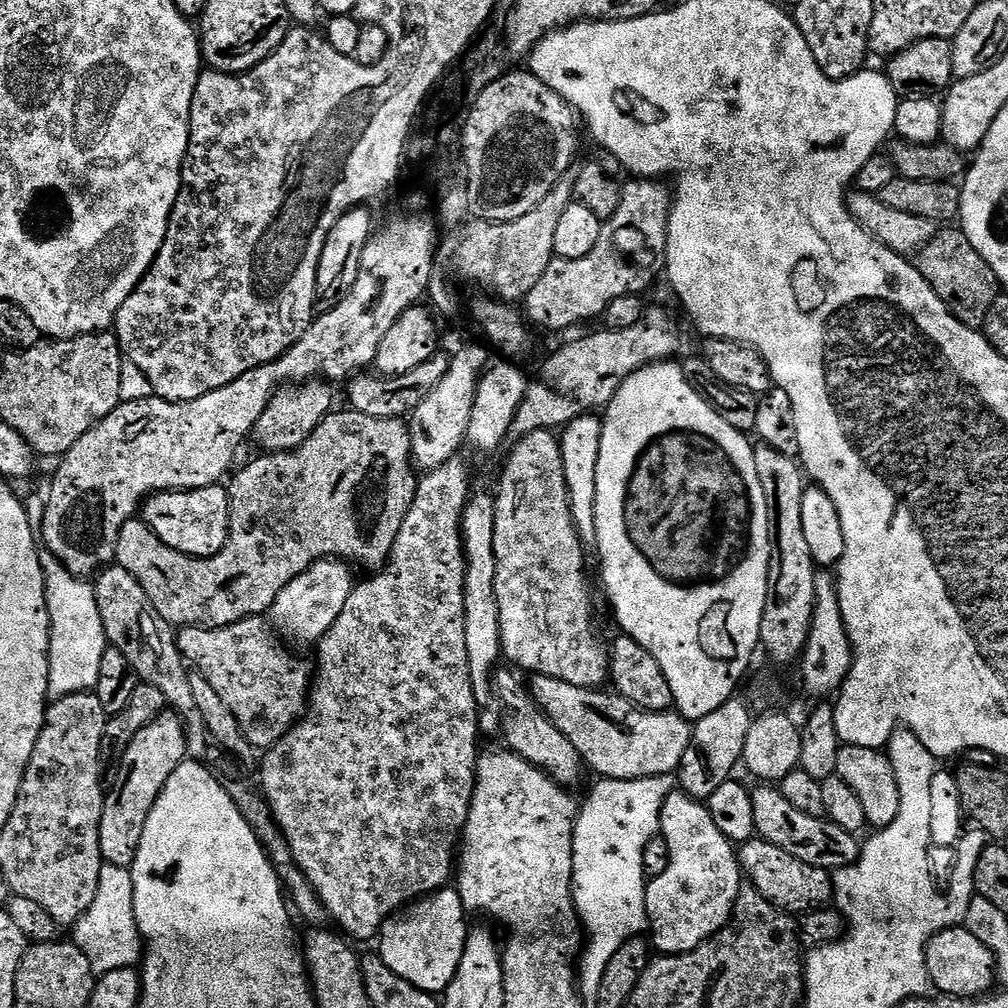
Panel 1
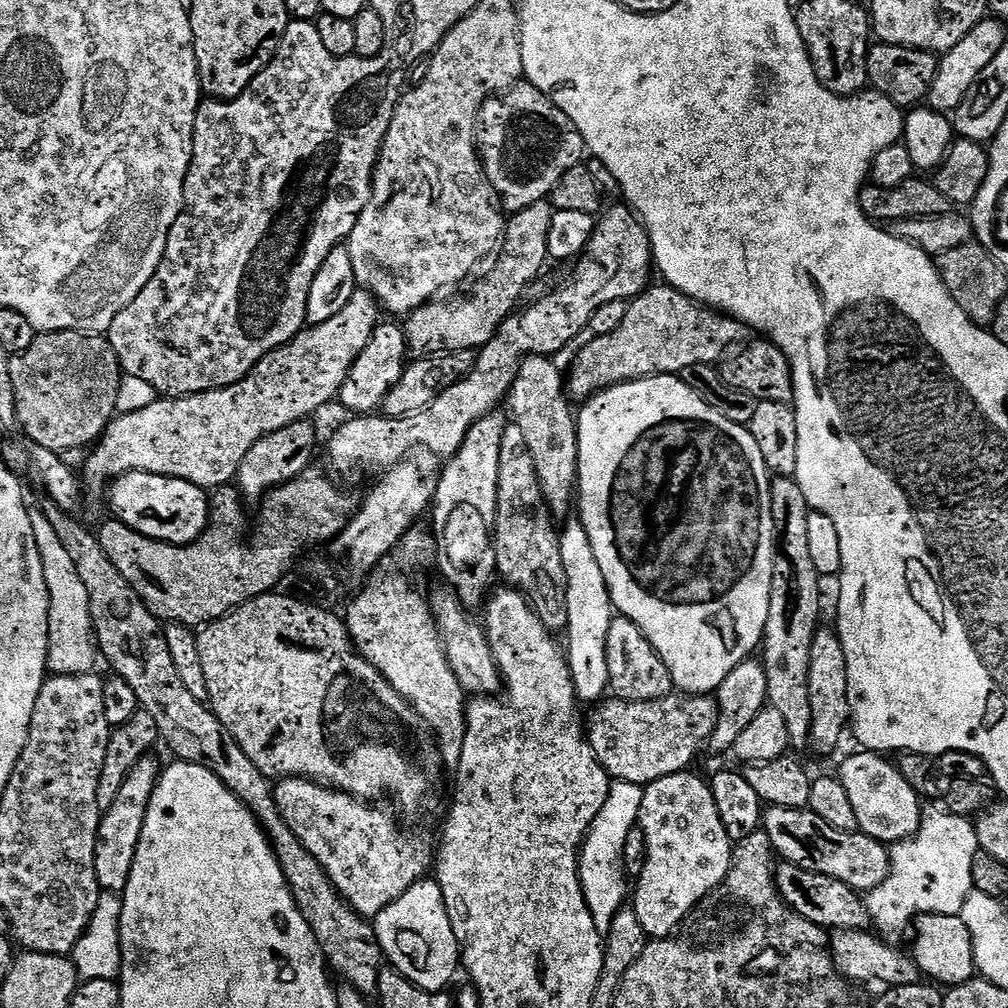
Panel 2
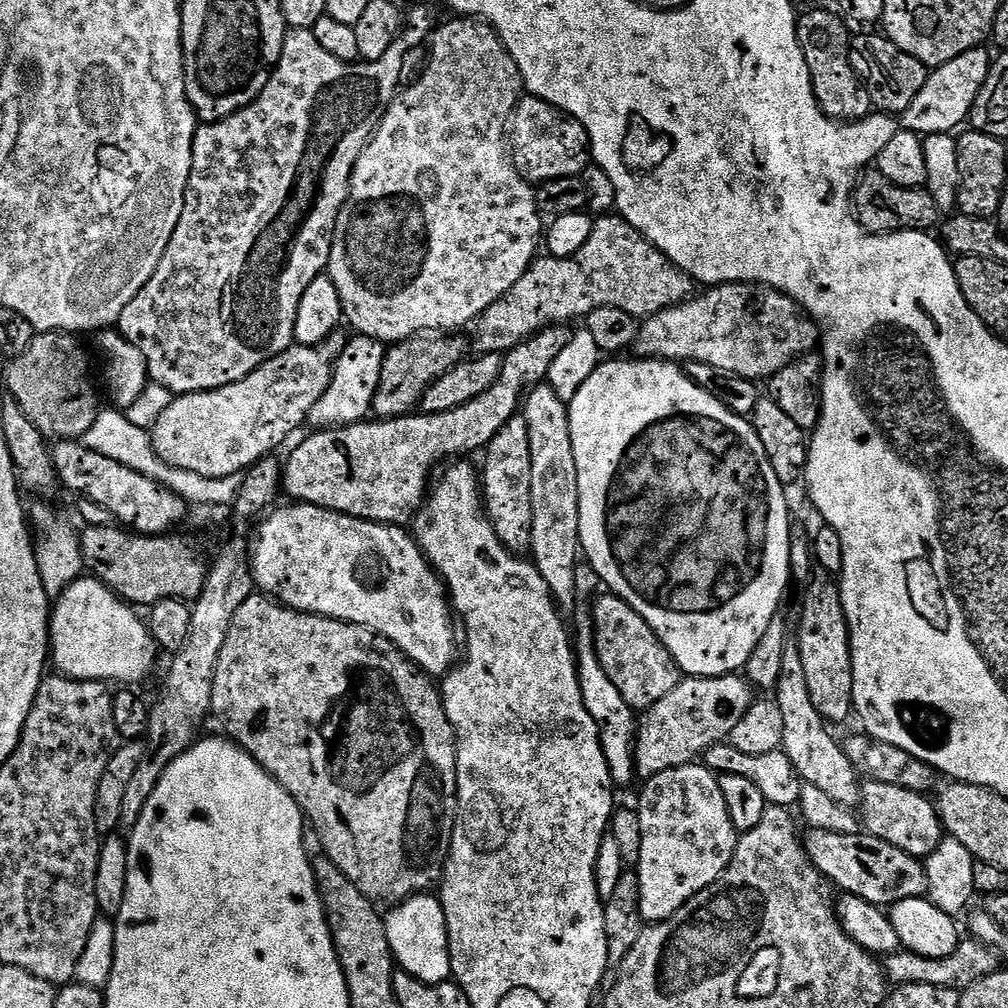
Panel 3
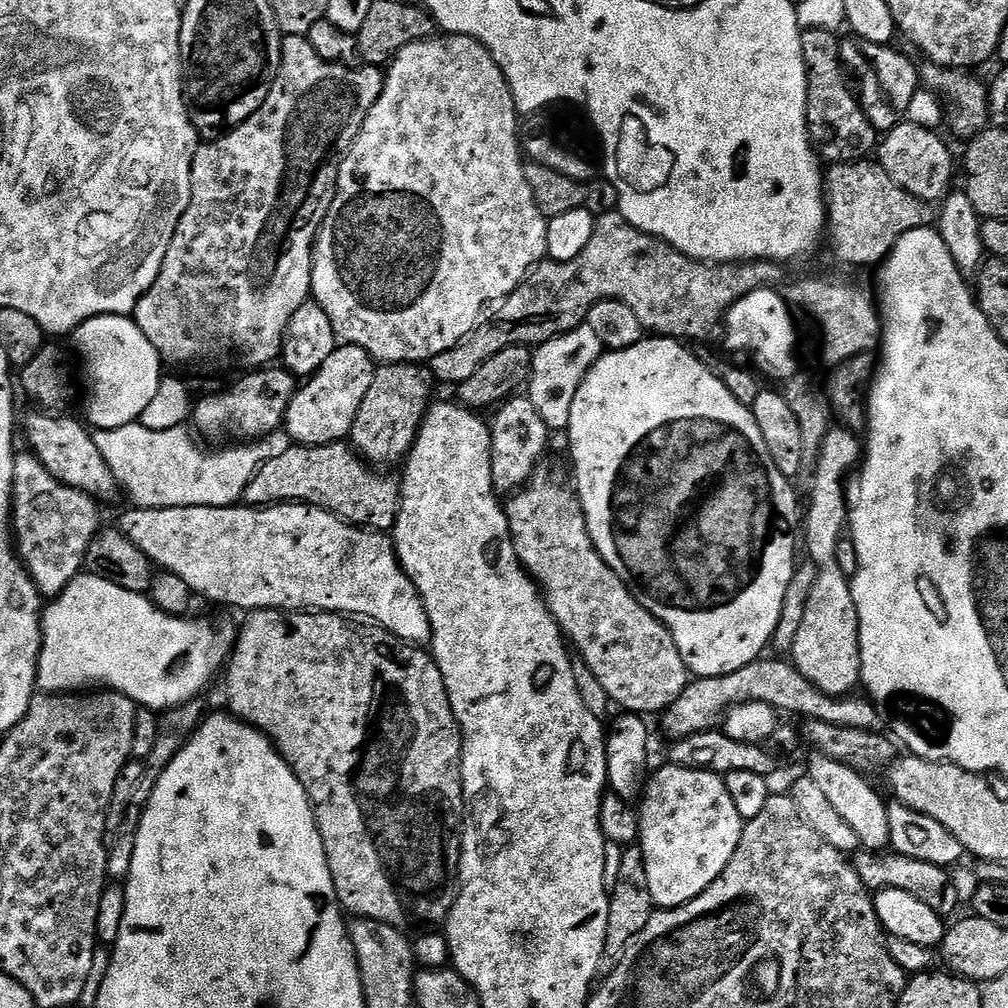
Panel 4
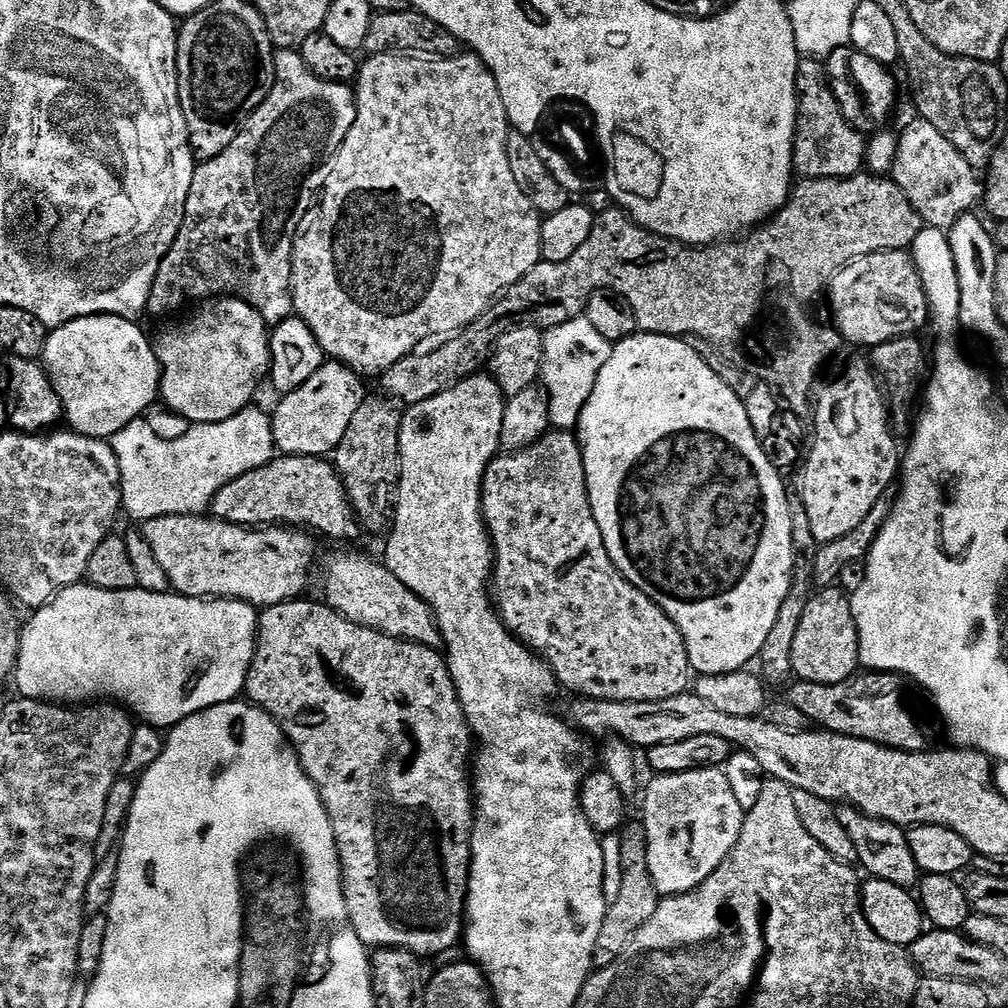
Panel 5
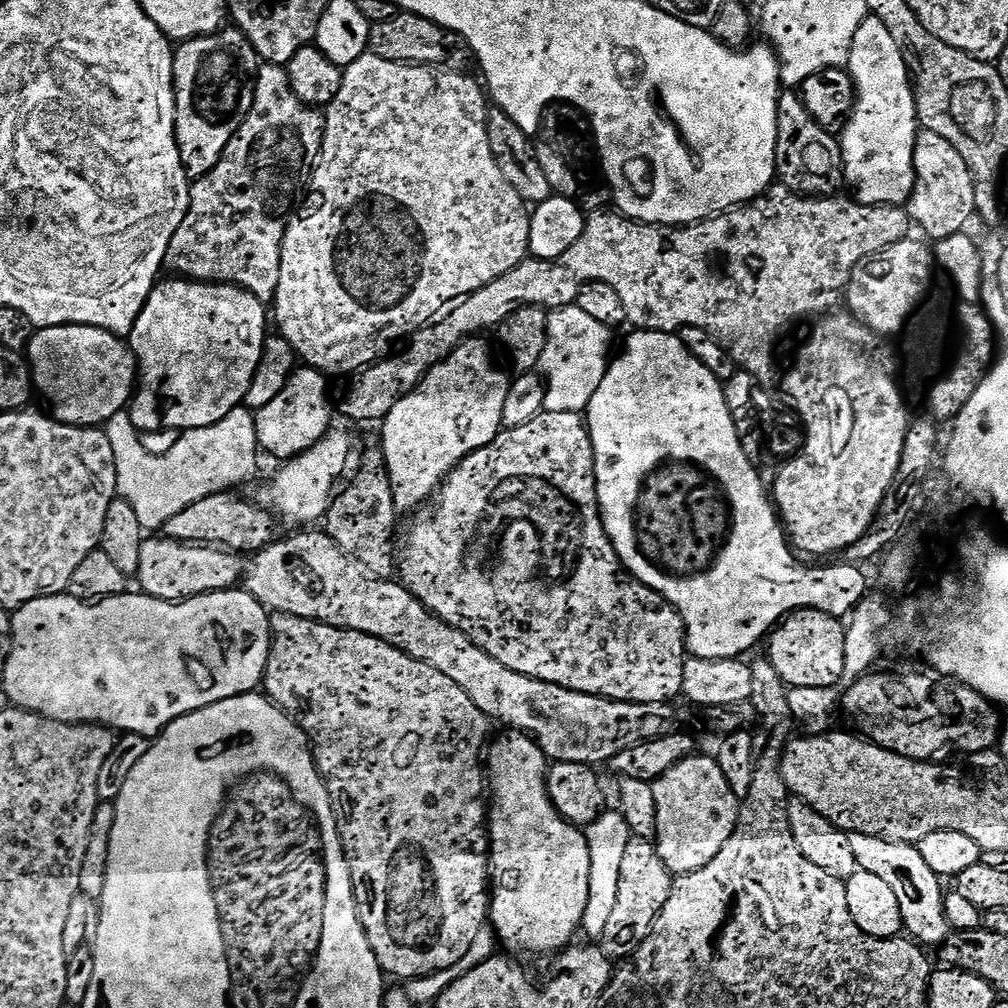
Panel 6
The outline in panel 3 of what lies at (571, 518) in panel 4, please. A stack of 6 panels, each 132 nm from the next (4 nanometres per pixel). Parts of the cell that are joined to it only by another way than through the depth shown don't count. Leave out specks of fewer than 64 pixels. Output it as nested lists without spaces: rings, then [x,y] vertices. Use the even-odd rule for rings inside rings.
[[[600,594],[594,603],[596,605],[590,608],[590,619],[596,633],[596,653],[602,670],[606,670],[610,682],[618,686],[618,694],[626,698],[633,710],[647,710],[654,706],[654,702],[662,702],[662,698],[666,698],[666,694],[670,694],[682,679],[680,667],[674,662],[670,650],[666,650],[646,618],[642,618],[642,614],[635,612],[620,596]]]

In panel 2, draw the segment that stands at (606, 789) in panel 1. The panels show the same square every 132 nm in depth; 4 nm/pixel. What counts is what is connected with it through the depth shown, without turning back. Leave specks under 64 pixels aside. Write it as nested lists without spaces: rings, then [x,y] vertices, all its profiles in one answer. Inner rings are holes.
[[[625,780],[615,781],[608,789],[602,810],[598,810],[598,818],[594,818],[584,838],[584,847],[580,849],[580,884],[587,890],[589,899],[594,900],[598,892],[606,899],[608,913],[603,923],[608,926],[614,923],[621,908],[625,907],[627,900],[624,899],[630,896],[630,880],[624,871],[624,847],[630,830],[634,830],[640,823],[643,797],[644,788],[641,785]]]

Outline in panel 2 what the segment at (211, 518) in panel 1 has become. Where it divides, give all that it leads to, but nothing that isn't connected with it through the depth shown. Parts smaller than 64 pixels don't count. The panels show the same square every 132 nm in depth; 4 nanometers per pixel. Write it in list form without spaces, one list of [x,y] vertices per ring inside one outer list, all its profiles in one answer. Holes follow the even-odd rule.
[[[123,472],[107,485],[111,515],[121,520],[130,530],[146,534],[167,544],[193,544],[208,525],[210,496],[207,491],[182,478],[159,476],[149,472]]]

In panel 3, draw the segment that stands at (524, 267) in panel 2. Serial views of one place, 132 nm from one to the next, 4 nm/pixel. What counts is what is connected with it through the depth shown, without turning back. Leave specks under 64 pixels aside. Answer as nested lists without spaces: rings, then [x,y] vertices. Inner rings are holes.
[[[421,334],[411,340],[399,341],[385,351],[382,362],[382,378],[378,378],[378,390],[374,394],[372,412],[379,419],[393,420],[415,413],[420,407],[424,391],[465,359],[470,344],[460,334]]]

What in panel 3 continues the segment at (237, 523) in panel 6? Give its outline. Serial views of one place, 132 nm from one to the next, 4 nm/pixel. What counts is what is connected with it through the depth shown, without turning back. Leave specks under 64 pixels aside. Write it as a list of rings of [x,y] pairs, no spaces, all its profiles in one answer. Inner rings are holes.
[[[560,326],[541,328],[535,336],[516,344],[503,353],[504,361],[496,381],[478,398],[458,406],[452,412],[442,414],[409,414],[393,420],[368,418],[358,424],[345,424],[342,428],[325,428],[313,431],[288,456],[288,464],[282,468],[282,488],[292,495],[291,499],[306,504],[316,504],[329,512],[341,512],[343,516],[353,516],[359,520],[373,520],[376,524],[408,526],[416,519],[416,513],[424,507],[430,491],[428,475],[439,460],[468,458],[471,452],[479,453],[521,411],[526,393],[547,377],[558,350],[562,350],[566,339],[565,329]]]

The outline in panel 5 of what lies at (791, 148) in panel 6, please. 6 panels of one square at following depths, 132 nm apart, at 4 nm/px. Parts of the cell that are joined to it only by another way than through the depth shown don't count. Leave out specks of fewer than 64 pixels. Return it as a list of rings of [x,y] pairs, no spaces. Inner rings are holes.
[[[801,59],[796,75],[796,133],[792,166],[797,177],[805,180],[838,178],[845,180],[865,167],[865,133],[859,132],[842,114],[838,98],[828,82],[827,67],[819,59]]]

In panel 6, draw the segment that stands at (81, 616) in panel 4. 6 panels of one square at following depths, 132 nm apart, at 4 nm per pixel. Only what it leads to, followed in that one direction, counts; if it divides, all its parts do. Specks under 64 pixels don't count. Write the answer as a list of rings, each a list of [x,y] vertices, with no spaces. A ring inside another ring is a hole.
[[[229,590],[226,592],[208,592],[205,596],[196,596],[193,600],[159,600],[143,594],[125,594],[109,600],[85,602],[75,600],[73,596],[43,596],[34,602],[26,602],[21,608],[11,613],[12,618],[12,653],[8,655],[8,665],[2,674],[4,692],[8,695],[9,705],[25,708],[28,712],[36,712],[58,722],[67,724],[102,724],[120,734],[133,732],[139,736],[155,738],[163,732],[170,722],[190,714],[194,710],[202,710],[214,702],[222,702],[226,698],[238,698],[248,692],[255,692],[264,683],[266,662],[272,649],[272,622],[270,613],[263,604],[257,602],[249,592]]]

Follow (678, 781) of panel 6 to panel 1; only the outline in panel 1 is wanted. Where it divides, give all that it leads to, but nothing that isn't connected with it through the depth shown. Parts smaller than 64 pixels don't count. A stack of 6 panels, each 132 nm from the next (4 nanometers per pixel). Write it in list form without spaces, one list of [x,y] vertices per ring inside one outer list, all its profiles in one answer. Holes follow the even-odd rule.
[[[674,790],[665,798],[659,810],[659,835],[668,847],[668,865],[666,870],[662,870],[662,874],[658,874],[658,878],[648,880],[646,884],[647,931],[652,932],[650,944],[657,953],[683,956],[684,953],[707,944],[731,920],[732,908],[742,887],[740,857],[732,841],[726,838],[726,834],[722,834],[722,830],[718,830],[718,826],[714,826],[714,818],[710,818],[707,803],[694,800],[685,792]]]

